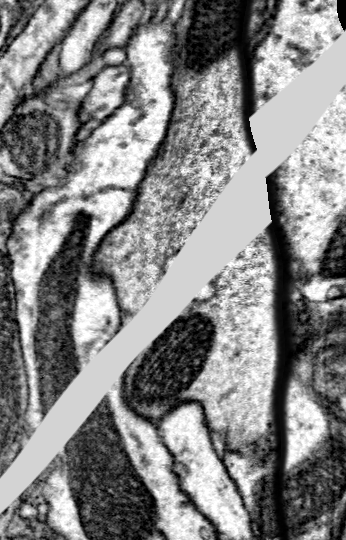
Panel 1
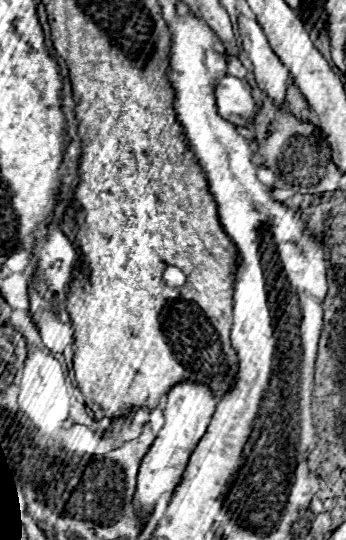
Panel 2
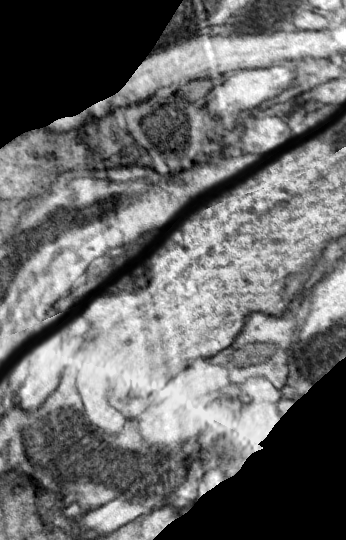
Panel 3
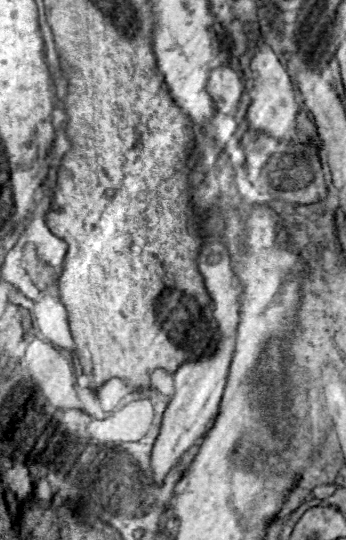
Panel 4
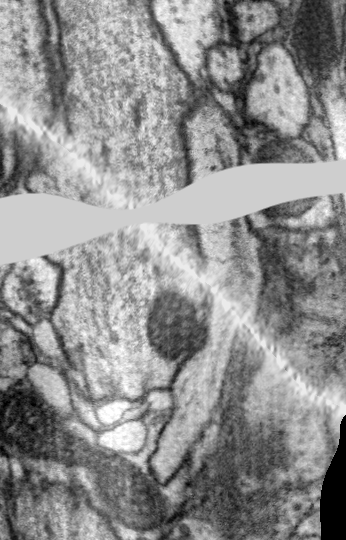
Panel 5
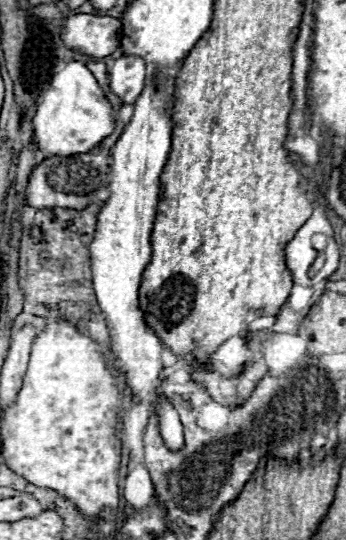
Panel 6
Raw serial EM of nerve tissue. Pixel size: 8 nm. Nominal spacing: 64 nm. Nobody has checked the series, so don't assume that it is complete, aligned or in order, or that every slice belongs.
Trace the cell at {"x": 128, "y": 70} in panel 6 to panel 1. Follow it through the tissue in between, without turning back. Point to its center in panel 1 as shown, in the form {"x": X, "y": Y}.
{"x": 109, "y": 95}

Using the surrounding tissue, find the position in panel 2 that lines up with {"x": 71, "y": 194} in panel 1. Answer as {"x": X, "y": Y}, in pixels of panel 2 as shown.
{"x": 272, "y": 205}

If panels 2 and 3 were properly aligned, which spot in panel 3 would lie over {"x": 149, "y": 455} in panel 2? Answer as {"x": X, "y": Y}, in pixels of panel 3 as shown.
{"x": 55, "y": 383}

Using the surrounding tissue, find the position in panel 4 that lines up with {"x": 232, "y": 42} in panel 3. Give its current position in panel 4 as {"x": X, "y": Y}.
{"x": 313, "y": 62}

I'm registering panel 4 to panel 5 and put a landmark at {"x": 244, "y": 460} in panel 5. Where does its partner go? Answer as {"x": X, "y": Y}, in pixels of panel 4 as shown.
{"x": 249, "y": 440}

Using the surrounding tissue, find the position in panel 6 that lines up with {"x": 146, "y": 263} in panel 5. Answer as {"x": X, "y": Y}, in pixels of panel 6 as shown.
{"x": 195, "y": 255}

